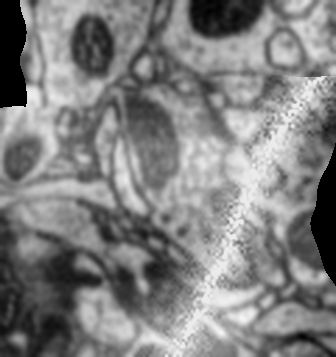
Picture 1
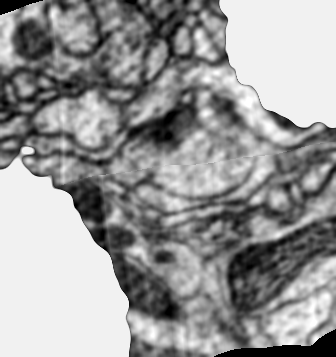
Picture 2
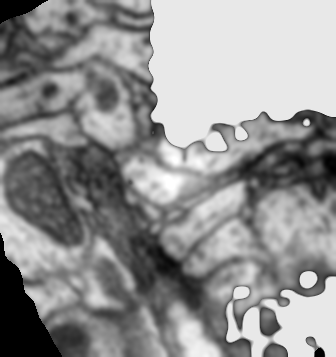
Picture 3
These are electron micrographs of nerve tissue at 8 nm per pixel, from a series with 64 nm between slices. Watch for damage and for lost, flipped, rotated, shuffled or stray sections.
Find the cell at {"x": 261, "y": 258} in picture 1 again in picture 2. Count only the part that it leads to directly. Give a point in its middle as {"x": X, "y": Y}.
{"x": 25, "y": 84}

